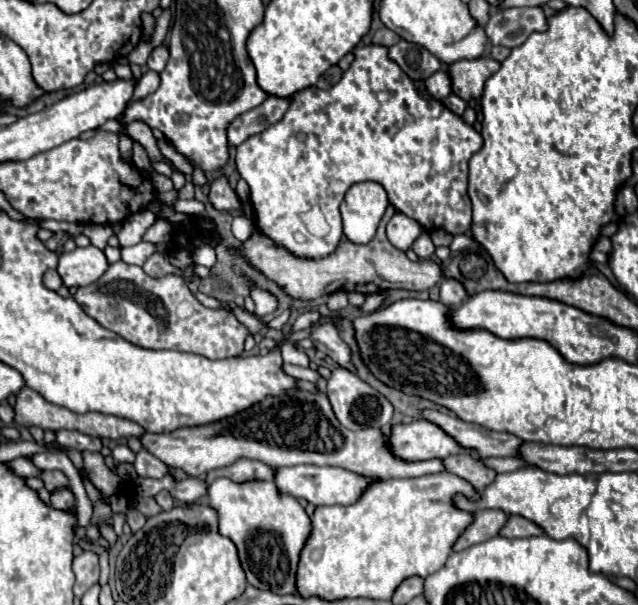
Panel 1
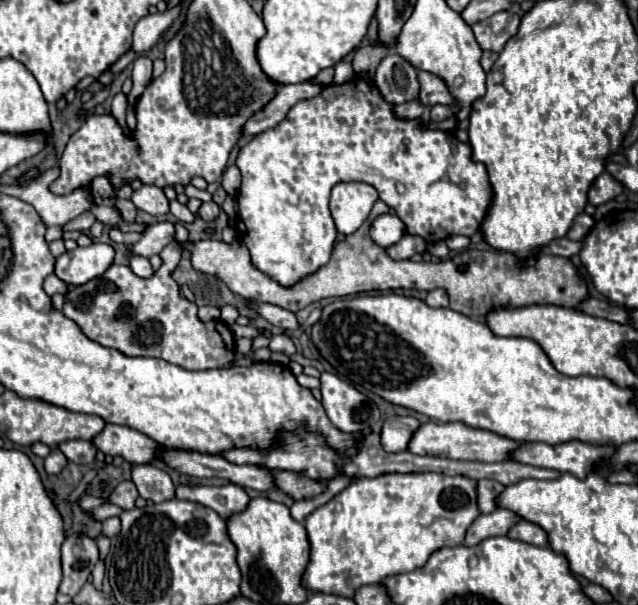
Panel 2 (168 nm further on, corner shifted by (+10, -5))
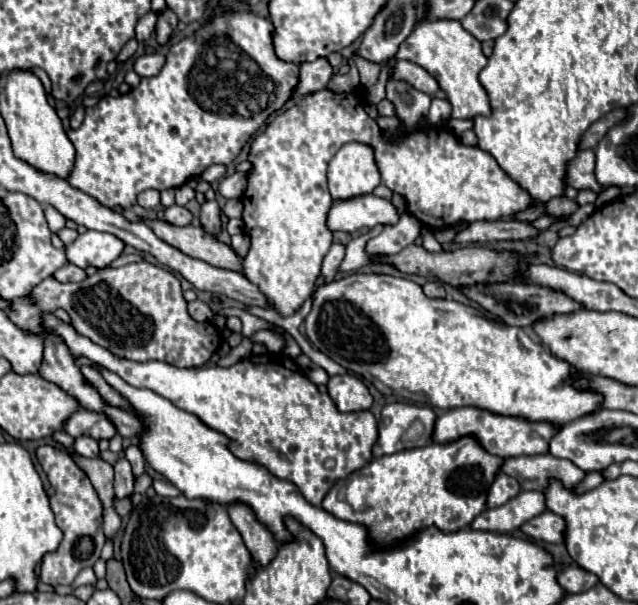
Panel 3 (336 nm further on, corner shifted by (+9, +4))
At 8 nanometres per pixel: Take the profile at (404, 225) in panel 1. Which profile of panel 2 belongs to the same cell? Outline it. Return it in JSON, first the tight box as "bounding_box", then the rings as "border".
{"bounding_box":[370,214,404,248],"border":[[[380,214],[370,224],[370,236],[382,248],[396,244],[404,236],[404,222],[396,214]]]}

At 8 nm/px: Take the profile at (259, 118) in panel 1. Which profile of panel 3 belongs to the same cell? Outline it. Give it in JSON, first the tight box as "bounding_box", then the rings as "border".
{"bounding_box":[291,59,333,99],"border":[[[319,59],[319,61],[311,61],[311,63],[303,63],[299,67],[299,83],[291,93],[291,99],[315,93],[325,89],[333,79],[333,69],[329,65],[327,59]]]}

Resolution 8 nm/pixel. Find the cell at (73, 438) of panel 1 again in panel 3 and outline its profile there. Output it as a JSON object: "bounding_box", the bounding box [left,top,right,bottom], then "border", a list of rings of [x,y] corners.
{"bounding_box":[73,435,99,457],"border":[[[81,435],[81,437],[75,439],[73,449],[75,449],[75,453],[79,453],[79,455],[83,455],[83,457],[97,457],[97,455],[99,455],[97,441],[91,439],[91,437],[85,437],[85,435]]]}

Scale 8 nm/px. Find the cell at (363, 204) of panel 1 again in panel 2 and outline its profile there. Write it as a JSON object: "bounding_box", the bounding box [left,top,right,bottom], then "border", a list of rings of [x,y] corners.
{"bounding_box":[330,182,378,234],"border":[[[338,182],[332,188],[330,212],[338,232],[352,234],[368,218],[372,204],[378,200],[374,186],[364,182]]]}

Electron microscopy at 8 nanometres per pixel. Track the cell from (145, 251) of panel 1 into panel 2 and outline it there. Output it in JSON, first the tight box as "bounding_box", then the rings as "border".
{"bounding_box":[130,222,176,258],"border":[[[156,222],[148,228],[148,232],[142,236],[142,240],[132,244],[130,248],[134,254],[150,258],[154,254],[160,254],[160,250],[174,240],[174,232],[176,232],[174,222]]]}

